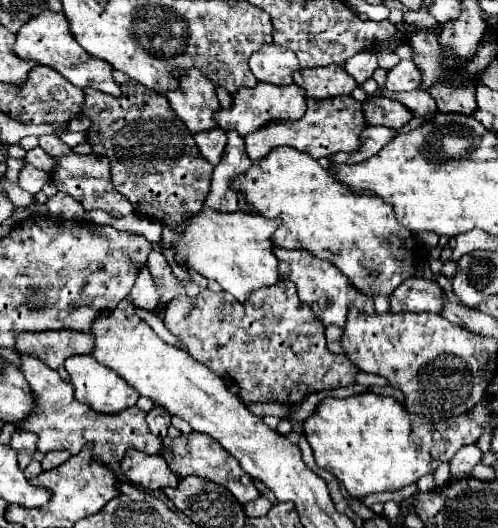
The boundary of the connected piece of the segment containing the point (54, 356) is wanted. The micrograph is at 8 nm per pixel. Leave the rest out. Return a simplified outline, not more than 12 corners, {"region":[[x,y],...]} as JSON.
{"region":[[78,331],[22,333],[16,351],[38,357],[68,381],[64,361],[90,355]]}

